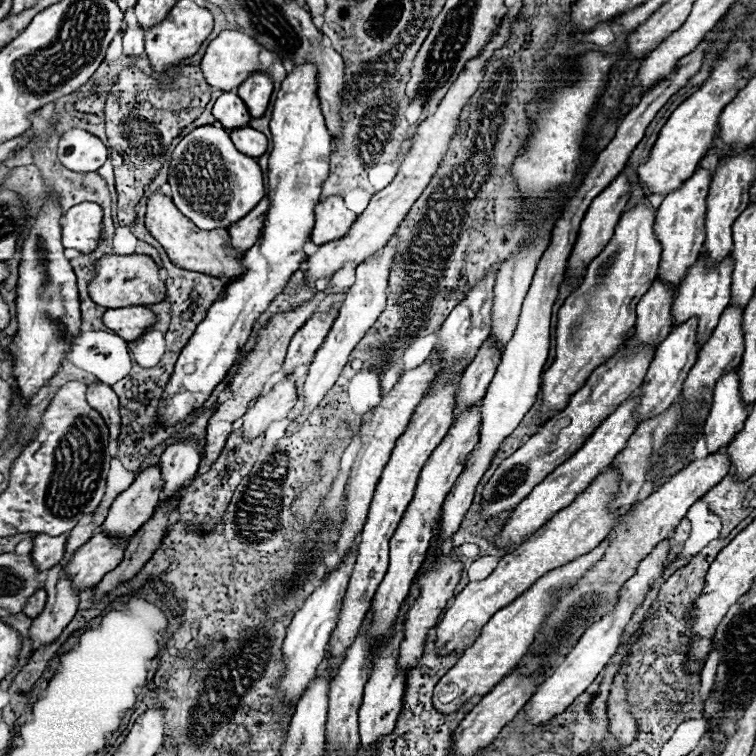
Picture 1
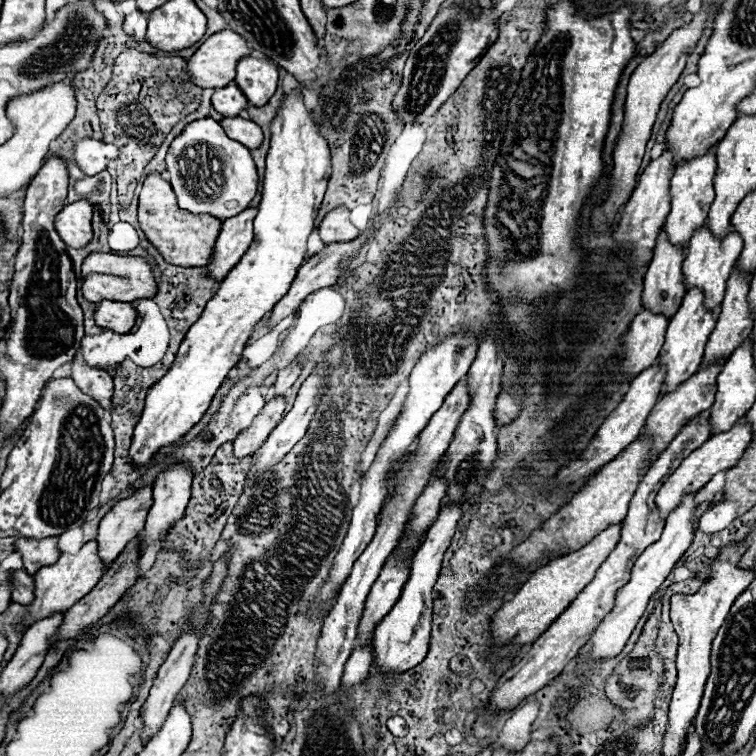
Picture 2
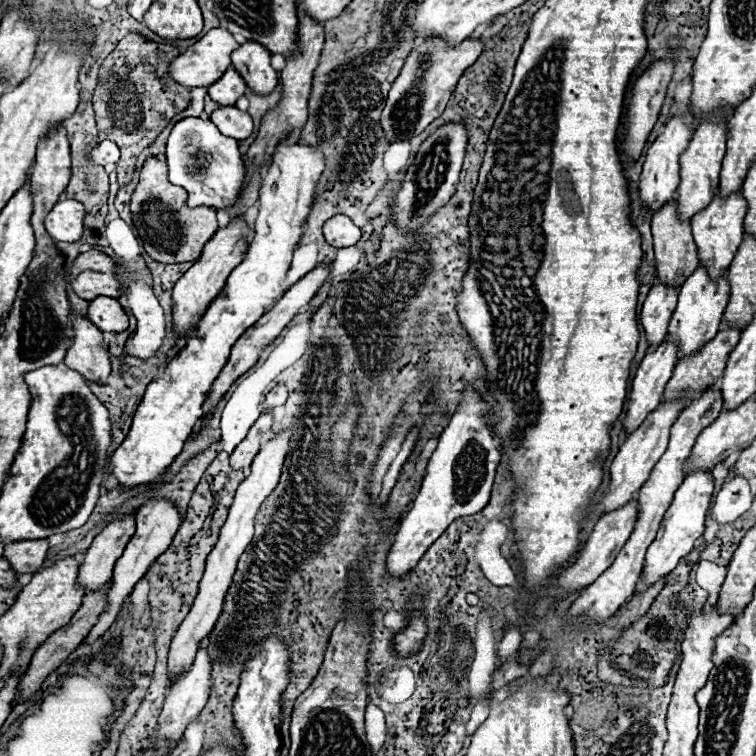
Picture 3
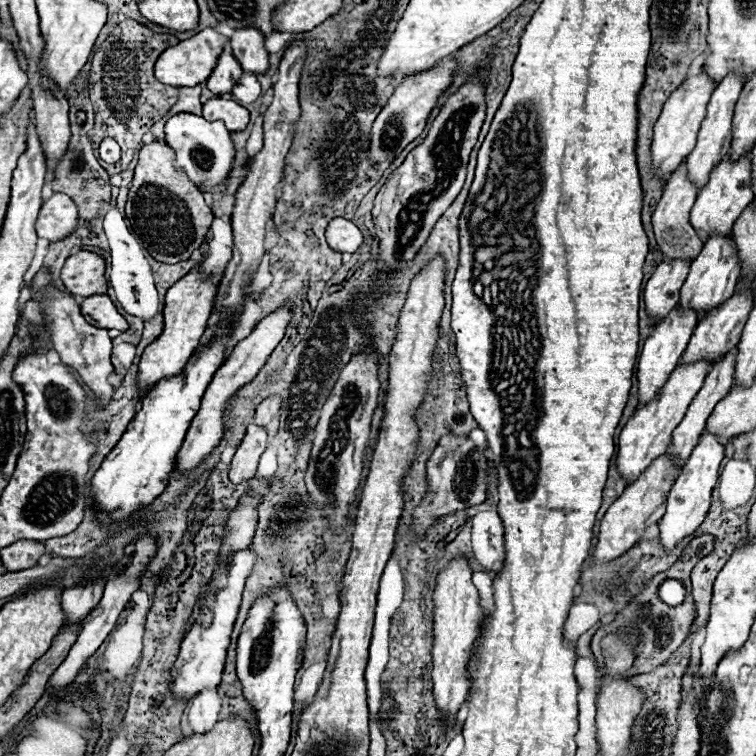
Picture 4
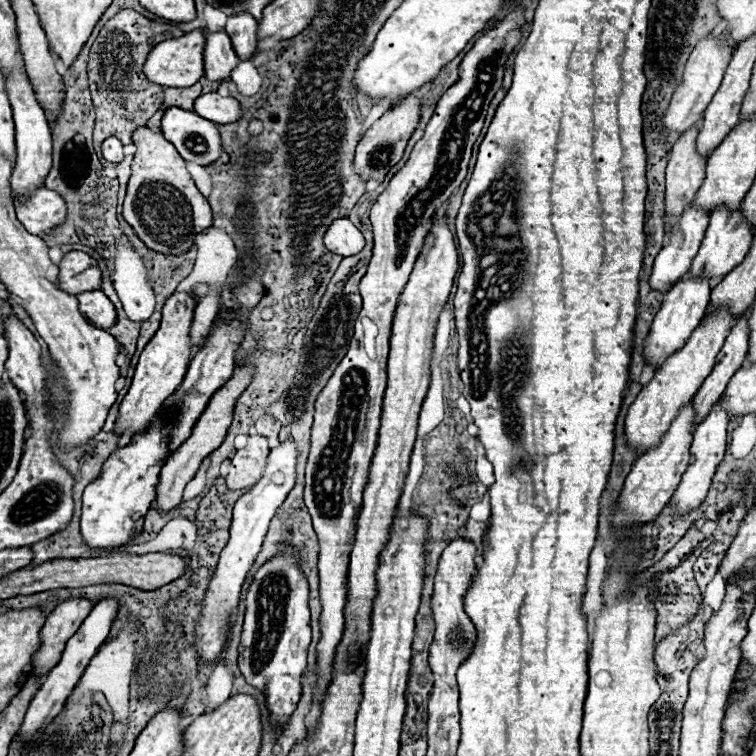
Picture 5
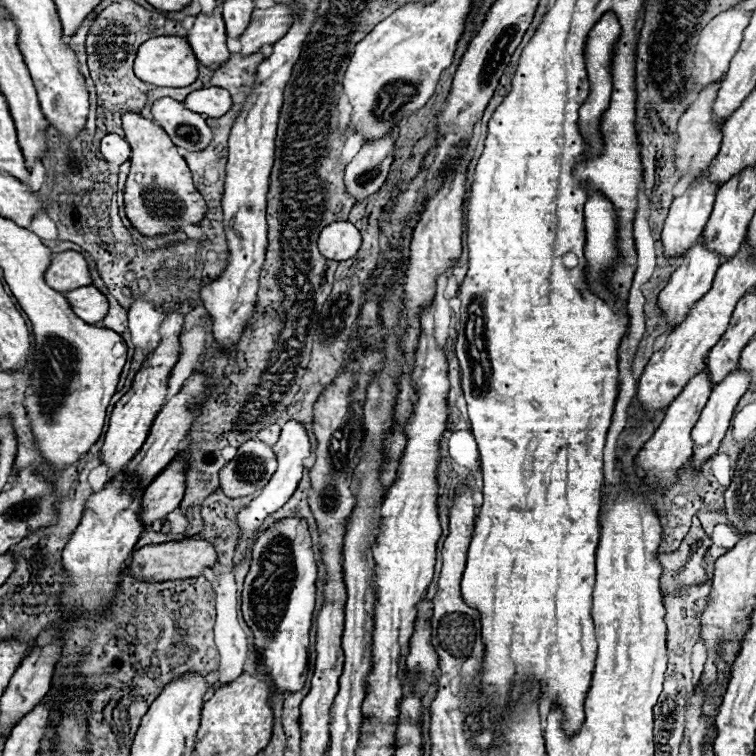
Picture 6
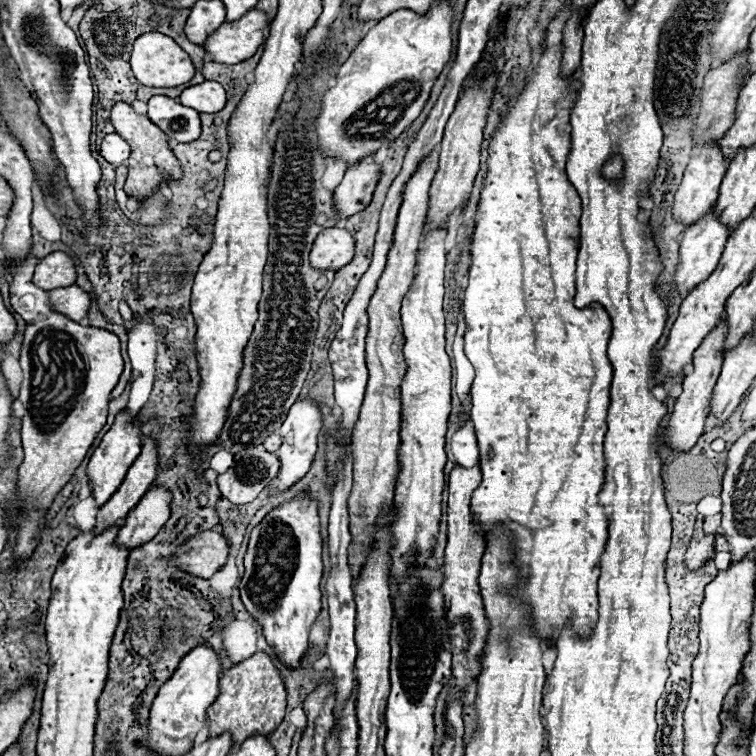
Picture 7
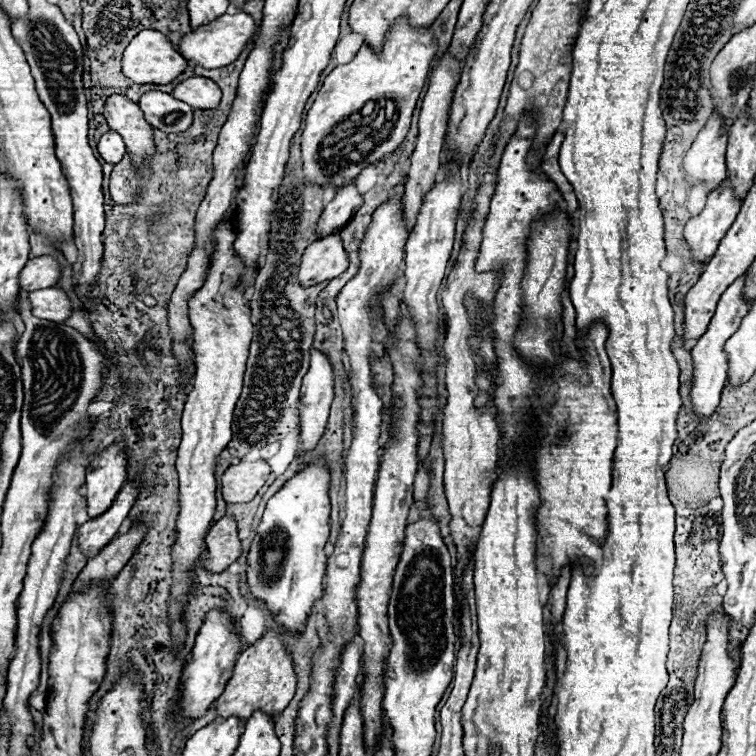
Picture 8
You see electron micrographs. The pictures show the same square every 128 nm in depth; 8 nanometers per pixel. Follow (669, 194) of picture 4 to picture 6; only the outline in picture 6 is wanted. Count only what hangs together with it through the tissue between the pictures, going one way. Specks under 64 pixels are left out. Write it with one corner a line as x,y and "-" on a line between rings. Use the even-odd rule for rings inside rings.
716,80
714,84
706,86
698,94
694,104
684,112
684,116
678,122
680,140
676,144
676,166
678,166
682,176
692,176
692,178
700,176
710,166
714,156
718,154
718,148
720,148
720,142
722,142
722,124
716,124
714,112
712,112
712,104
714,104
714,100
718,96
720,82
722,80

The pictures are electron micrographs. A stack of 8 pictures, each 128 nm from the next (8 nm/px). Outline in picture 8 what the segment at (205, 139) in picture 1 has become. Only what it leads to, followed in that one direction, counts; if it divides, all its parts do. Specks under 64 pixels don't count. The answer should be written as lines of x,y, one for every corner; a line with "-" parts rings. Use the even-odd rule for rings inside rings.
160,90
144,92
138,106
142,108
144,118
162,132
182,132
192,120
192,108
188,104

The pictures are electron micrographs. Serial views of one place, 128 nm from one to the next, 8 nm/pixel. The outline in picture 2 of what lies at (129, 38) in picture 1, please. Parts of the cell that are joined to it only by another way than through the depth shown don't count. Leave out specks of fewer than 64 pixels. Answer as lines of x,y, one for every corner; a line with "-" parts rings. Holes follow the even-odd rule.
134,10
124,20
124,32
134,36
136,40
142,40
146,34
146,22
148,22
148,14
142,10

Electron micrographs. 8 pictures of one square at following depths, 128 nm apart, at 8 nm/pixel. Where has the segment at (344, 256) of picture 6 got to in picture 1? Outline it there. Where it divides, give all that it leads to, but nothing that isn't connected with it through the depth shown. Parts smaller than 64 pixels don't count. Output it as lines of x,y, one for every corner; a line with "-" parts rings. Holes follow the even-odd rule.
338,196
326,198
316,206
316,224
312,230
312,242
322,246
326,242
344,238
352,224
356,222
356,214
344,206
344,200

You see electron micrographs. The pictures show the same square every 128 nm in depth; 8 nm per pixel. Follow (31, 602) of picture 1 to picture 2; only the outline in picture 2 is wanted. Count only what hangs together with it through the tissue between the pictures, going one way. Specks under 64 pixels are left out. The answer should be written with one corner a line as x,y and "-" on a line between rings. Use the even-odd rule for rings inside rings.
12,570
10,574
10,586
12,586
12,600
26,606
32,600
32,586
34,578
28,576
24,570

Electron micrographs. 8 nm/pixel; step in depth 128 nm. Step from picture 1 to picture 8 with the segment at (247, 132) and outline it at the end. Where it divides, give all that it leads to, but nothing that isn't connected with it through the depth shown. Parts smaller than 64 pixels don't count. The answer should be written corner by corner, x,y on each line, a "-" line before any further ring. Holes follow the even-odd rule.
192,76
188,80
178,82
176,88
172,90
172,96
186,102
192,108
214,108
222,92
212,80
202,76

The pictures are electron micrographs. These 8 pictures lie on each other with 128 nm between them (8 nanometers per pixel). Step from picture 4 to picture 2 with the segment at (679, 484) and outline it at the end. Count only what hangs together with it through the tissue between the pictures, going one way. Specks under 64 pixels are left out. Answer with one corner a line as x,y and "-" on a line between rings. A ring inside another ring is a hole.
696,492
692,494
686,494
682,498
682,502
678,504
678,508
674,508
668,518
666,518
666,526
664,526
664,532
660,536
660,540
656,540
654,544
650,544
636,560
634,568
632,568
632,578
630,582
618,590
618,596
616,596
616,606
614,610
602,620
602,624
594,630
594,634
590,636
592,640
588,640
590,644
590,658
592,660
600,660
600,658
610,658
610,656
616,656
628,636
632,634
634,626
638,624
640,616
644,614
646,610
646,604
650,600
650,596
654,592
658,592
658,588
662,586
662,582
666,580
666,576
672,572
674,564
682,558
682,554
688,550
688,546
692,544
694,540
694,532
696,532

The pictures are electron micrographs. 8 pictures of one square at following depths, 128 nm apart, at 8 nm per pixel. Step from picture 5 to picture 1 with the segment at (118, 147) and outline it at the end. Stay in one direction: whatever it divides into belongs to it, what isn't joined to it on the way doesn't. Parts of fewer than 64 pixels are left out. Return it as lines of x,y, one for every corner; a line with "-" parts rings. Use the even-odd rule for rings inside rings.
68,130
58,142
60,162
74,172
96,172
108,158
108,148
86,130

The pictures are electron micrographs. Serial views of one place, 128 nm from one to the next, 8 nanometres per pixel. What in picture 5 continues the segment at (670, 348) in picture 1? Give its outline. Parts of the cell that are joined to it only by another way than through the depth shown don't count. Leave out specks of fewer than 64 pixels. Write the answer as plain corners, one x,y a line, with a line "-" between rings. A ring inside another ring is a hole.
718,206
710,214
710,224
706,228
700,250
698,250
696,258
692,260
690,272
694,272
694,276
706,276
706,278
726,276
728,270
734,270
742,262
742,258
746,256
746,252
750,248
750,242
752,242
752,228
746,222
742,208
730,212
730,208
726,208
726,206

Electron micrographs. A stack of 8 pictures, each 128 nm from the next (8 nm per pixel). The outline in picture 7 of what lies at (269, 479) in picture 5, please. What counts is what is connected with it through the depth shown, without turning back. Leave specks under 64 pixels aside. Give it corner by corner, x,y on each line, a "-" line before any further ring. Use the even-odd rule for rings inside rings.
304,396
300,400
294,402
294,406
290,408
282,428
280,428
280,436
282,436
282,446
278,450
278,456
280,456
280,462
282,462
282,468
280,468
280,482
278,482
278,490
286,490
290,488
294,482
298,482
308,470
310,470
310,464
314,460
314,454
316,454
316,448
318,448
318,436
322,432
322,412
320,412
320,402
310,398
310,396
-
306,492
272,508
252,530
244,556
240,596
246,610
260,620
262,632
286,666
296,666
308,648
308,632
320,614
322,534
318,502

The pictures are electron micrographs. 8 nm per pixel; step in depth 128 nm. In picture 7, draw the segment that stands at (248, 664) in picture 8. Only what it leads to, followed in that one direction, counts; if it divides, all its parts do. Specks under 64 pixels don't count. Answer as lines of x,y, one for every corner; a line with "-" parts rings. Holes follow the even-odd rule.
256,652
230,670
222,672
220,678
220,696
208,708
210,718
210,736
218,732
230,732
232,742
240,744
250,736
250,732
270,734
286,714
286,686
280,676
280,670
274,666
272,658
266,652

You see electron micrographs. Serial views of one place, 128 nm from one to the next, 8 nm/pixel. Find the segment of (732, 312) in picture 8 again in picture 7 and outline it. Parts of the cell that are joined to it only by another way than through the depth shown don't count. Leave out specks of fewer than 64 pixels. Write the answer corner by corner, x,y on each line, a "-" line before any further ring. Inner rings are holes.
724,314
720,318
720,322
716,324
716,328
702,340
700,348
694,352
694,372
684,378
682,394
678,396
672,416
670,416
670,422
662,434
664,442
668,442
676,450
688,450
690,446
696,444
696,440
704,432
704,424
706,424
706,418
710,412
710,398
712,398
716,380
720,376
720,368
722,368
722,350
724,350
724,340
728,334
726,328
728,328
728,322
726,322
726,314

